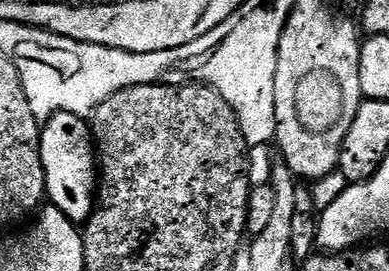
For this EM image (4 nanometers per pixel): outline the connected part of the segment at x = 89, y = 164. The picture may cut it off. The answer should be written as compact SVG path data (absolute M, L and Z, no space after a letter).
M58 112L43 123L40 132L40 155L46 176L46 198L58 207L71 222L87 222L94 209L94 199L98 193L98 158L94 153L94 139L89 123L81 115Z

